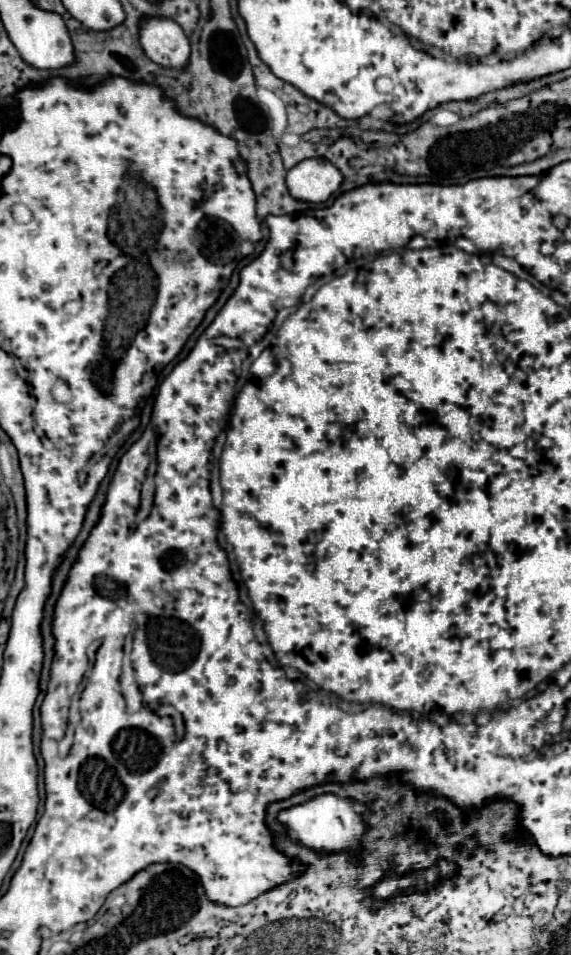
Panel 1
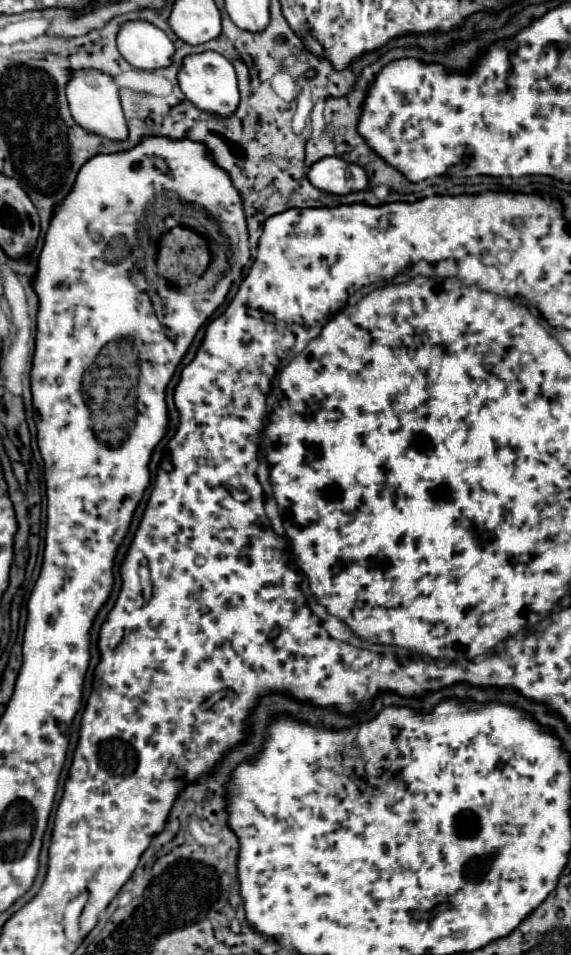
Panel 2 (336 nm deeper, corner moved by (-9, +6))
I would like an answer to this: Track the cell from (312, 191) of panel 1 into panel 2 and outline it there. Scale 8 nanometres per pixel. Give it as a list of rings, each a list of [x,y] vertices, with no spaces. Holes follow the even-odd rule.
[[[327,157],[311,165],[307,177],[311,179],[313,187],[319,187],[321,191],[333,195],[369,191],[367,173],[359,165],[347,163],[339,157]]]

